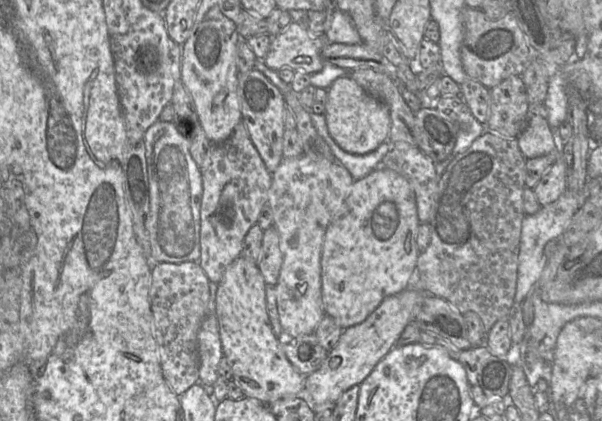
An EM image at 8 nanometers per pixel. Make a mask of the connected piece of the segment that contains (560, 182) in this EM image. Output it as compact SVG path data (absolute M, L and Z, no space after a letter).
M559 157L541 177L533 192L541 206L556 201L567 189L567 164Z

